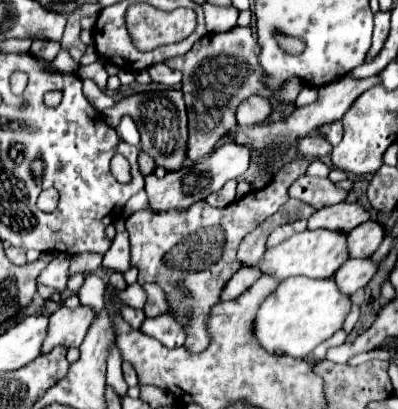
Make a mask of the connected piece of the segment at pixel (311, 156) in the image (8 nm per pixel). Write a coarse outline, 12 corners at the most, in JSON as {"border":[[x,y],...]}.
{"border":[[306,136],[298,152],[306,160],[326,160],[332,146],[320,136]]}

